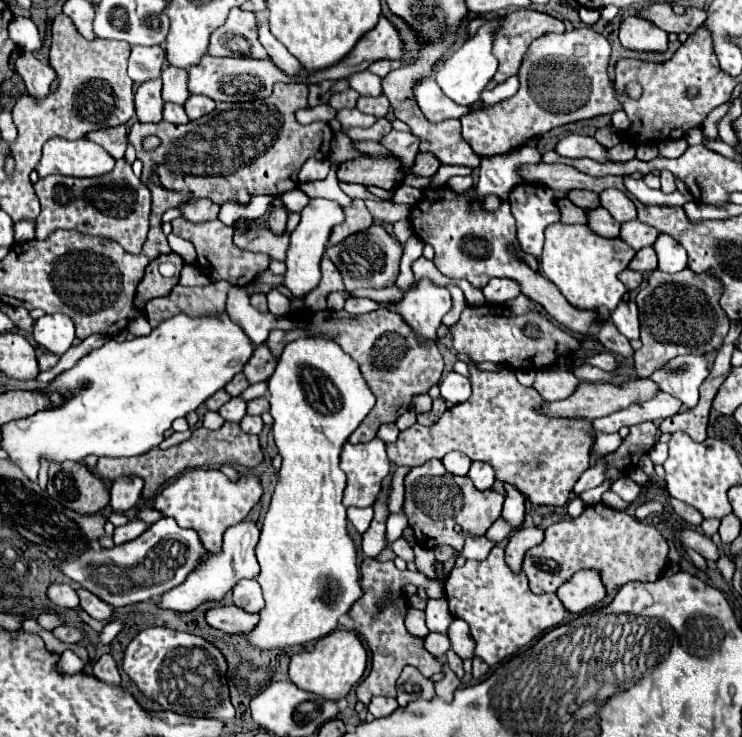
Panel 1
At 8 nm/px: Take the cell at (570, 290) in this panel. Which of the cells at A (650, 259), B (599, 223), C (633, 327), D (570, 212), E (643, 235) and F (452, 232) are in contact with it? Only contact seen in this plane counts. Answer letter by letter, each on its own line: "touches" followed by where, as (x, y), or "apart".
A: touches (631, 259)
B: touches (599, 235)
C: touches (615, 307)
D: touches (571, 224)
E: touches (627, 243)
F: touches (565, 297)

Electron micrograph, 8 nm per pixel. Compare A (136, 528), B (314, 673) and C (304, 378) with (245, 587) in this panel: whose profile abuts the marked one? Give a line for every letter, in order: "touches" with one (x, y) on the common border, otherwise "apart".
A: apart
B: apart
C: touches (262, 594)

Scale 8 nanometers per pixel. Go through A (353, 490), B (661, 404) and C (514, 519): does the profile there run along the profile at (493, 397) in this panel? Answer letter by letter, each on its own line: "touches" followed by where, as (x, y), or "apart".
A: touches (387, 455)
B: touches (593, 426)
C: touches (517, 489)

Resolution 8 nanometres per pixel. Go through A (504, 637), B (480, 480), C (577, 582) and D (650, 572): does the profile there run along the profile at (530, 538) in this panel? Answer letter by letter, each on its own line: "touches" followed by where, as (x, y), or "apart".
A: touches (508, 565)
B: apart
C: apart
D: touches (531, 548)

